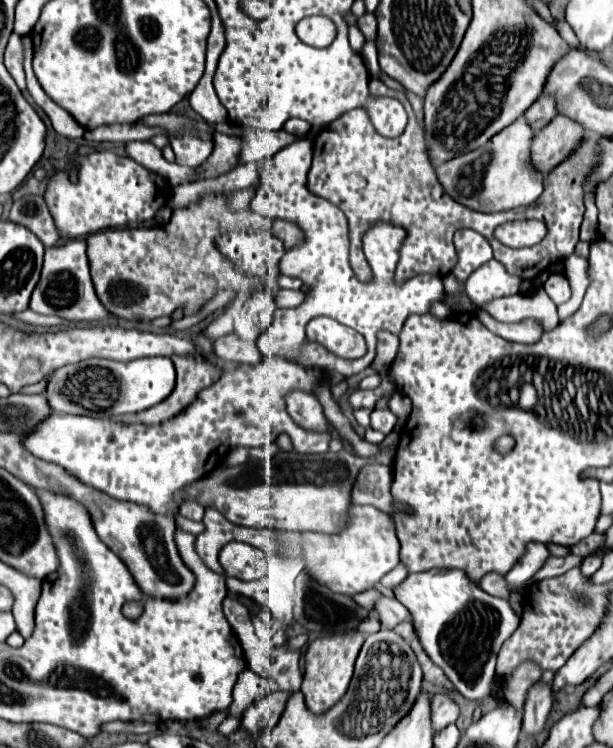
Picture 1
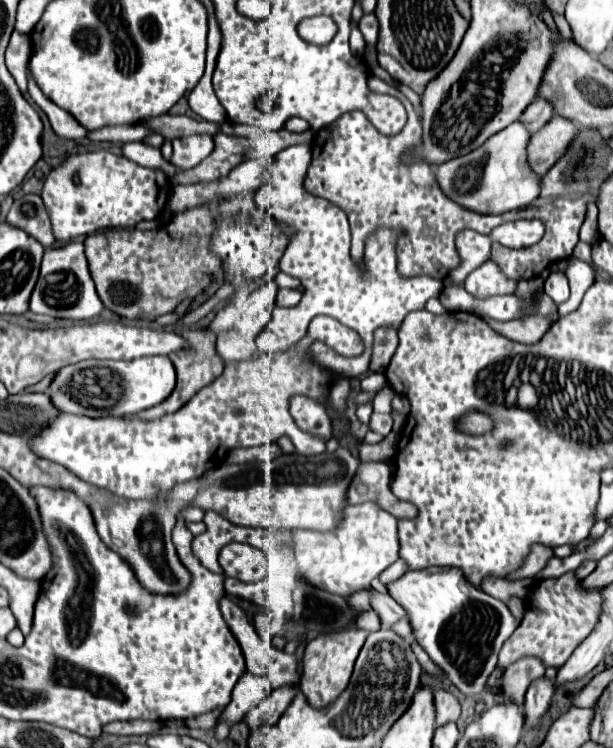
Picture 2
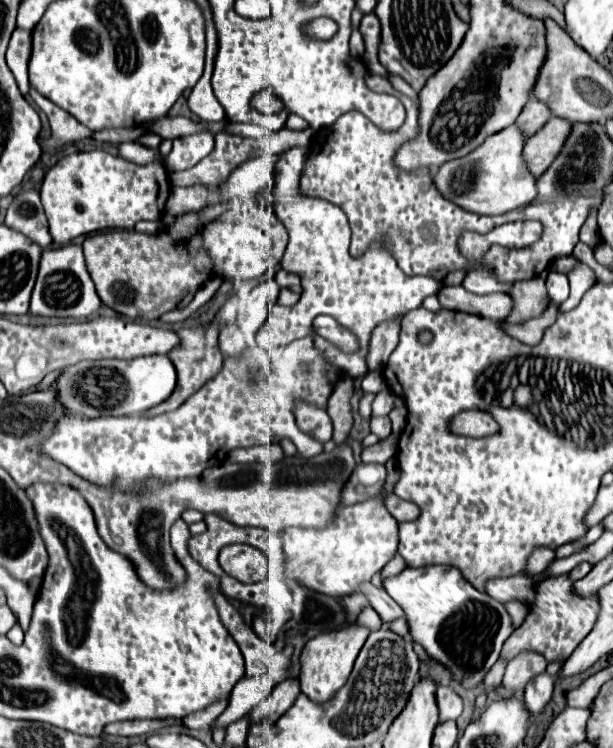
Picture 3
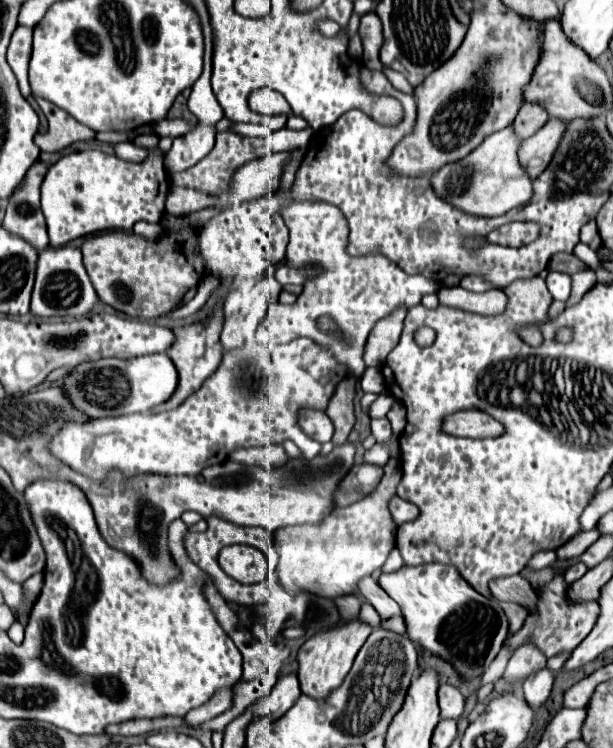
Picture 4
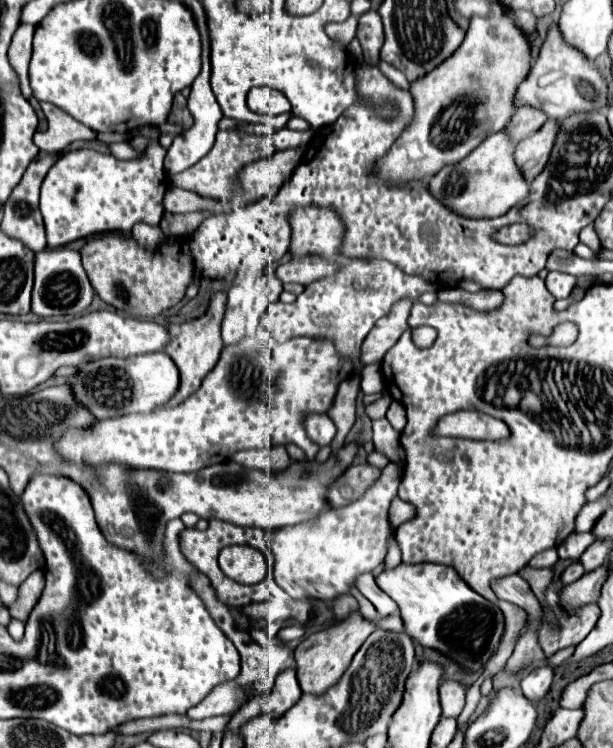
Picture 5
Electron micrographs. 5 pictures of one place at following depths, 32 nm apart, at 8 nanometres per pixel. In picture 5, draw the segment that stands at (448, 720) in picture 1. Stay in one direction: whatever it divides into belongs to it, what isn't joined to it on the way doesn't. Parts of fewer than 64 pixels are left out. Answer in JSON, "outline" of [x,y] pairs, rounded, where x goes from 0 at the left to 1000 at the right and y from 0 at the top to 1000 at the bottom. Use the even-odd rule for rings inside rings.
{"outline":[[[724,912],[718,914],[718,944],[724,960],[747,960],[757,947],[757,920],[747,912]]]}

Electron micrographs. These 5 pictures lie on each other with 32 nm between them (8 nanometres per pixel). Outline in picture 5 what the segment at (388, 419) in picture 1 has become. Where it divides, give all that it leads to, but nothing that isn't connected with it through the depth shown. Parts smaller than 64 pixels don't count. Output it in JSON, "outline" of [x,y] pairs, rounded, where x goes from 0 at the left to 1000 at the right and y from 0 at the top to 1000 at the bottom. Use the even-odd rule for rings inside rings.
{"outline":[[[620,559],[620,561],[610,561],[607,564],[607,575],[610,575],[610,596],[617,602],[623,602],[633,615],[646,618],[646,620],[656,620],[659,615],[659,602],[653,599],[653,591],[649,591],[649,580],[643,578],[643,572],[636,570],[636,564],[630,559]]]}

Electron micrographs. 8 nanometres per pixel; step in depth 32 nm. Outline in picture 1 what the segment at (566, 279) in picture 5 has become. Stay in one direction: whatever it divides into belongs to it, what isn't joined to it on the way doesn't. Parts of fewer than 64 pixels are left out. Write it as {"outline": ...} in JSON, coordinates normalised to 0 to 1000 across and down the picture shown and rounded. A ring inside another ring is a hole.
{"outline":[[[897,366],[897,372],[887,377],[887,388],[891,388],[891,393],[900,398],[900,404],[907,409],[927,404],[930,393],[933,393],[930,380],[927,380],[920,366]]]}

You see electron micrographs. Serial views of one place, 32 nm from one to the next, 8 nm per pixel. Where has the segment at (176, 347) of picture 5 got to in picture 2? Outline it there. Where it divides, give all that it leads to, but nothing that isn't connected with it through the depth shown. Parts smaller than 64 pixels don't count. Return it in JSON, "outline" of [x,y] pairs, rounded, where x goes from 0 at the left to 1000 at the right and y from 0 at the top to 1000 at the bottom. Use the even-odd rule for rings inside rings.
{"outline":[[[300,441],[300,452],[307,455],[307,460],[313,460],[313,471],[290,471],[287,476],[277,476],[284,492],[287,492],[287,500],[290,500],[290,511],[287,511],[287,519],[284,524],[261,540],[261,543],[251,543],[248,548],[235,548],[222,556],[206,556],[206,559],[225,559],[225,561],[254,561],[254,559],[264,559],[271,553],[284,553],[287,548],[294,548],[320,524],[326,524],[333,516],[346,513],[365,495],[365,487],[359,481],[359,476],[352,473],[349,468],[349,457],[352,457],[352,449],[339,441]]]}

